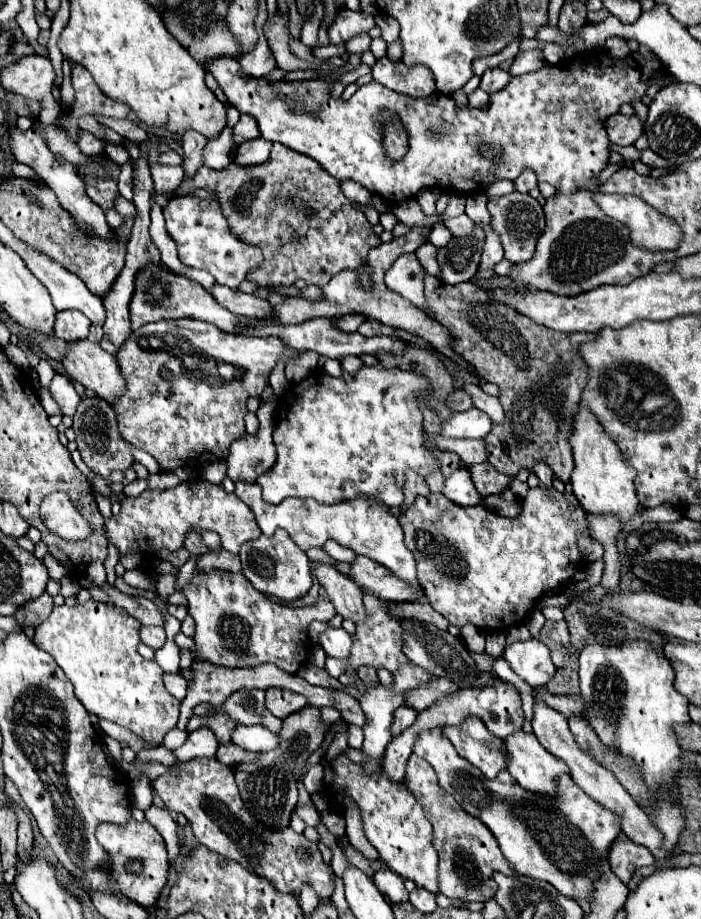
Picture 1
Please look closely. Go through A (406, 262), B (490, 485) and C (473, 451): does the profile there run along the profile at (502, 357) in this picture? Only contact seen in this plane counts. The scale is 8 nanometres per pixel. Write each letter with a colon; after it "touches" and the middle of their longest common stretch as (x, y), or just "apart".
A: touches (425, 297)
B: touches (498, 470)
C: touches (485, 449)

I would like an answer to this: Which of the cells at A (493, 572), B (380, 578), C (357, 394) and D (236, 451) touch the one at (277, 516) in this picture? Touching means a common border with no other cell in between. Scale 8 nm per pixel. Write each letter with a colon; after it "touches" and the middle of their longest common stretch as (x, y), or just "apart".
A: touches (409, 550)
B: touches (388, 569)
C: touches (316, 499)
D: touches (245, 480)

